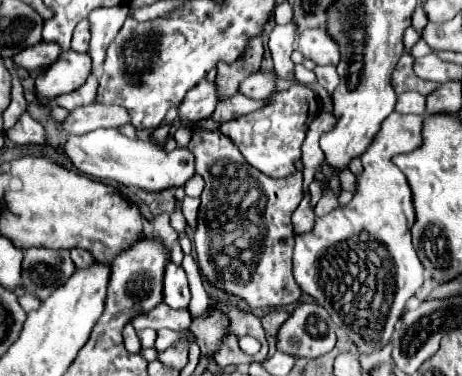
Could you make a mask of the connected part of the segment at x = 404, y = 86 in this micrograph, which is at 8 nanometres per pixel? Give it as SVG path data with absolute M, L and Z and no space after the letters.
M405 52L403 58L399 60L397 68L395 68L395 74L393 74L393 88L395 88L395 92L401 94L401 92L407 92L407 90L415 90L415 92L421 92L421 94L427 96L437 86L439 84L425 82L425 80L415 76L415 72L413 72L413 56Z

